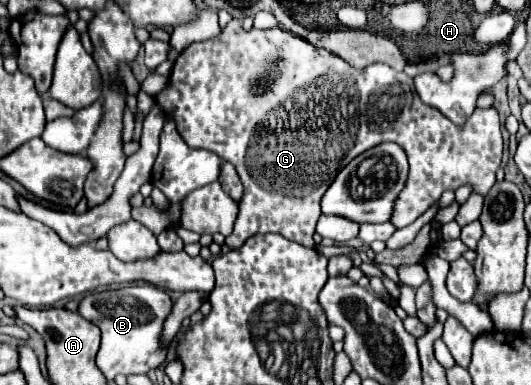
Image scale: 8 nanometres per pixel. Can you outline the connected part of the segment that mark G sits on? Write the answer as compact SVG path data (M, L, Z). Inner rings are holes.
M232 19L232 21L222 29L222 33L216 35L214 39L206 39L206 41L200 41L200 43L190 43L190 45L176 57L174 67L172 67L172 73L170 73L170 83L168 83L168 87L166 87L162 93L156 95L156 99L162 101L164 111L170 111L170 113L176 117L178 133L182 135L182 139L184 139L192 149L208 149L208 151L212 151L212 153L224 157L224 161L230 161L230 163L236 167L236 171L238 171L238 175L240 175L240 179L242 179L244 197L242 197L242 201L240 201L240 213L238 213L236 201L232 201L226 193L222 193L222 187L220 187L218 183L210 183L210 185L204 185L204 187L200 187L200 189L188 193L188 197L184 197L182 203L180 203L180 227L184 227L184 229L188 229L188 231L194 229L194 233L200 233L200 235L204 235L204 233L208 233L208 235L222 233L224 237L228 237L228 235L232 233L232 235L226 239L226 245L228 245L230 249L236 249L236 247L244 245L244 241L246 241L248 237L256 235L256 233L280 233L282 237L286 237L286 239L290 239L290 241L296 241L296 243L300 243L300 245L304 245L304 247L314 247L312 235L314 235L314 225L316 225L316 221L318 221L318 217L320 217L320 199L322 199L322 195L326 193L326 189L330 187L330 183L334 181L334 177L338 175L340 169L344 169L354 157L358 157L358 155L364 153L366 149L372 149L372 147L376 147L376 145L380 145L380 143L384 143L384 141L398 143L398 145L406 151L409 162L409 172L404 191L400 193L400 197L398 197L398 201L396 201L396 209L394 209L394 213L392 213L392 223L394 223L398 229L410 225L412 221L416 221L434 201L440 199L440 195L444 193L444 189L452 189L452 191L454 191L454 189L458 189L462 183L472 183L476 193L486 195L488 189L490 189L490 187L494 185L494 181L496 181L496 169L500 167L500 161L502 161L500 119L498 119L498 111L496 111L494 107L490 107L490 109L476 109L474 115L468 119L468 125L464 125L464 129L456 129L456 127L448 121L448 117L444 117L438 109L434 109L434 107L430 107L430 105L424 105L424 103L420 101L420 97L418 97L418 93L416 93L416 89L414 89L414 81L412 81L412 77L408 77L406 73L398 73L398 71L394 71L392 67L388 67L388 65L384 65L384 63L374 63L374 65L368 65L368 67L364 67L364 69L354 69L354 67L348 65L342 57L338 57L338 55L334 55L334 53L330 53L330 51L326 51L326 49L322 49L322 47L314 47L312 43L308 43L308 41L302 39L302 37L296 37L296 35L290 33L290 31L284 31L284 29L278 29L278 27L274 27L274 29L254 29L254 27L252 27L250 31L244 31L242 25L240 25L240 21L236 21L236 19ZM358 113L378 113L378 117L376 117L374 123L362 125L362 123L358 121ZM260 151L262 151L262 159L264 159L262 165L258 165L258 163L254 161L254 155L258 155Z

